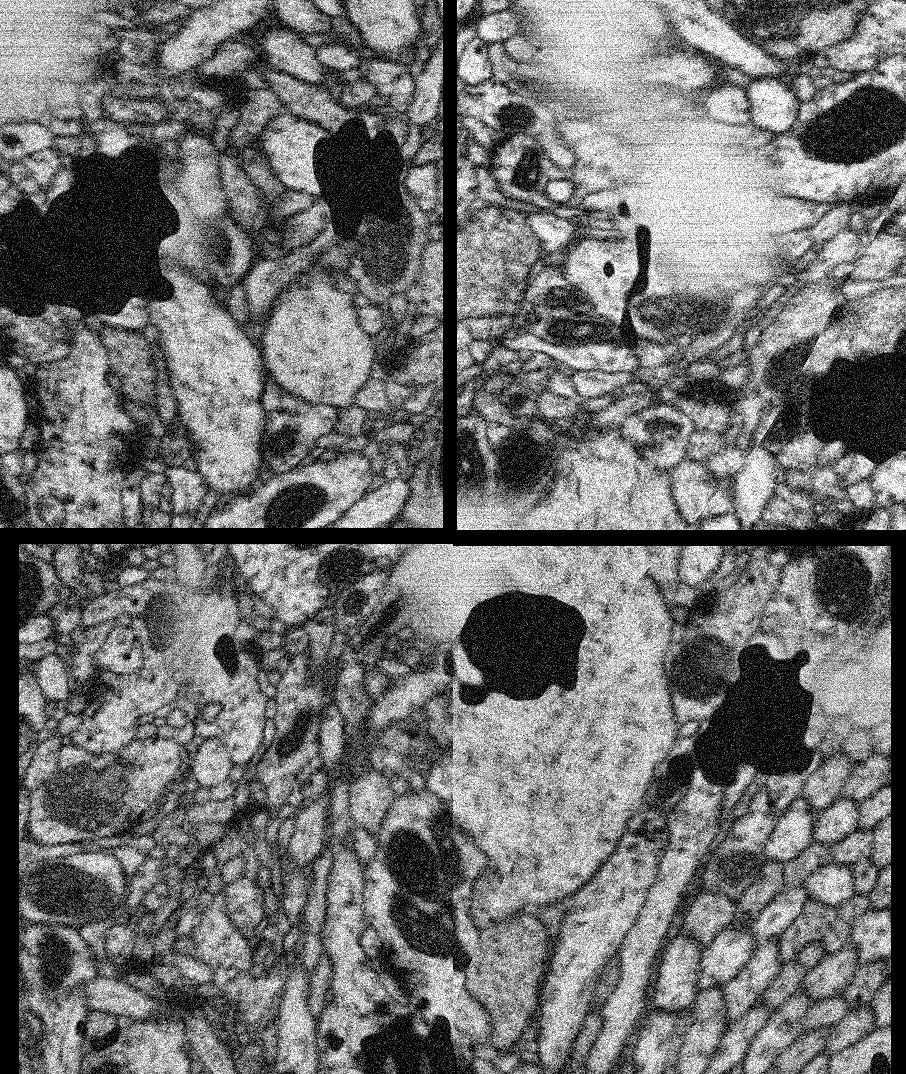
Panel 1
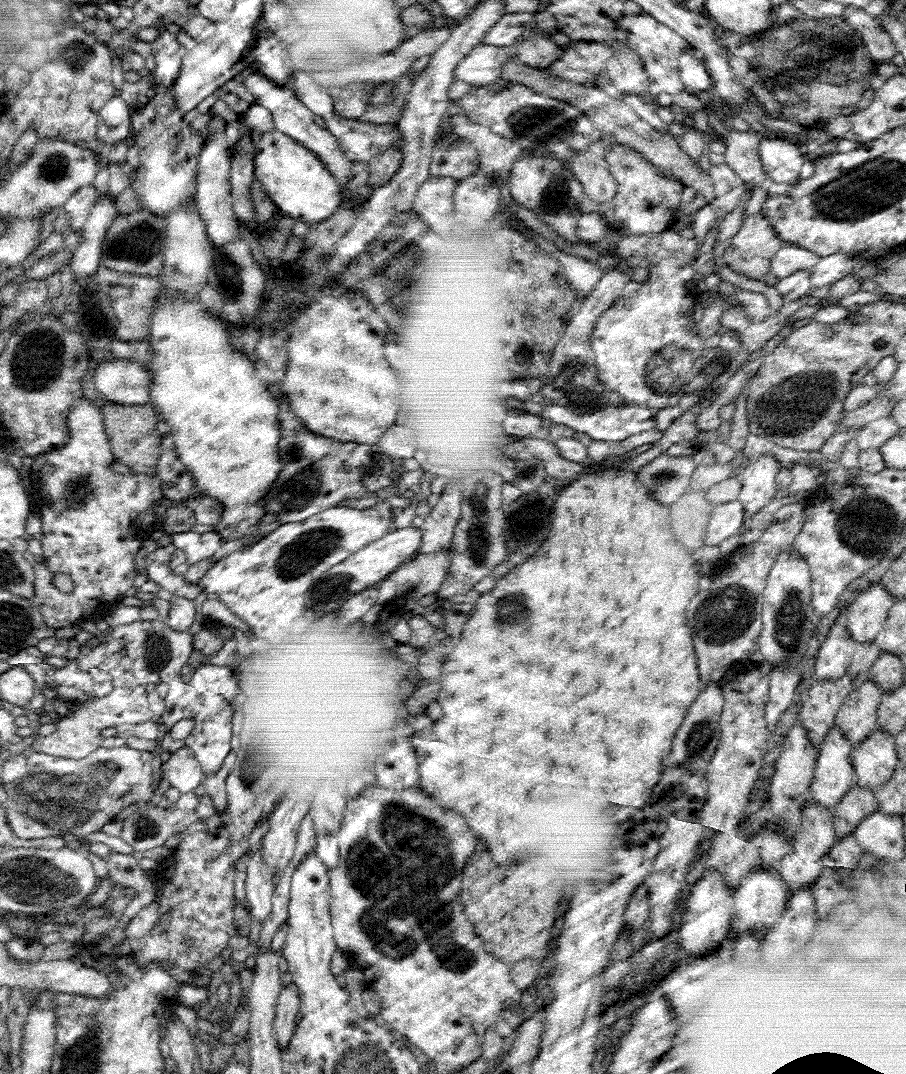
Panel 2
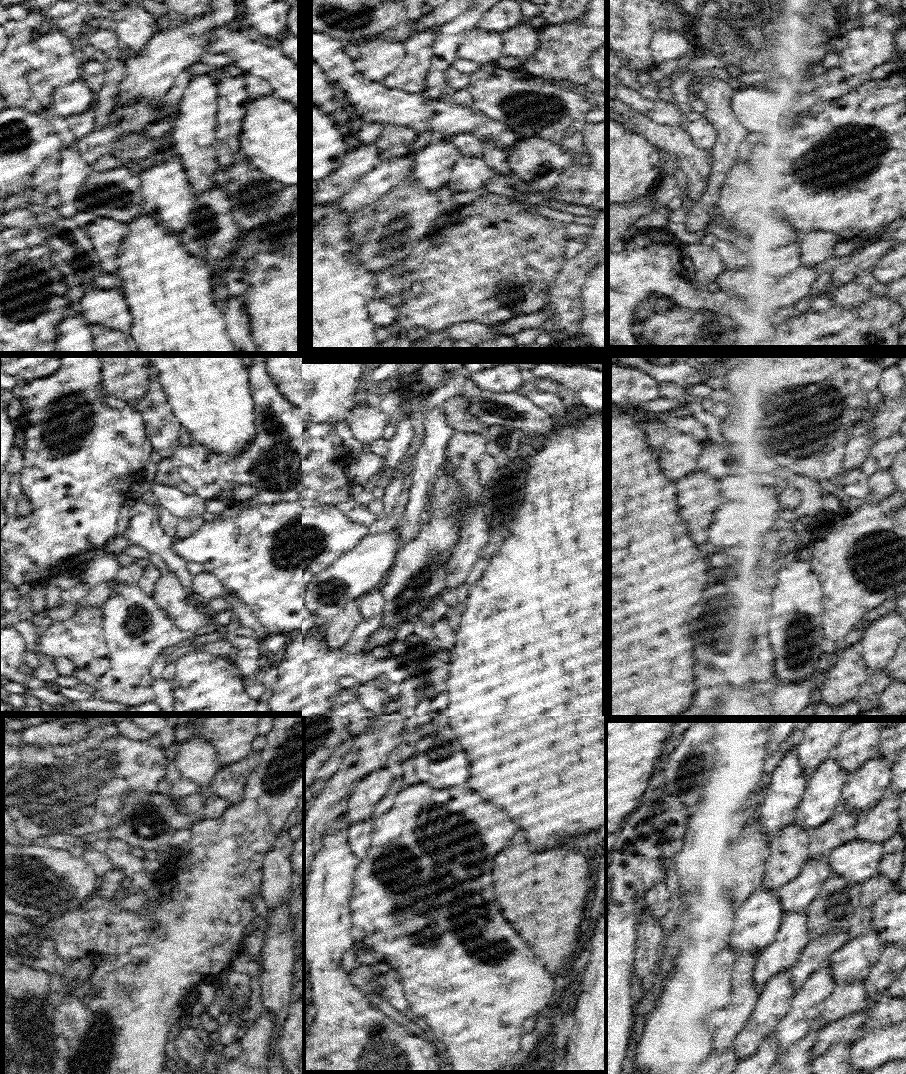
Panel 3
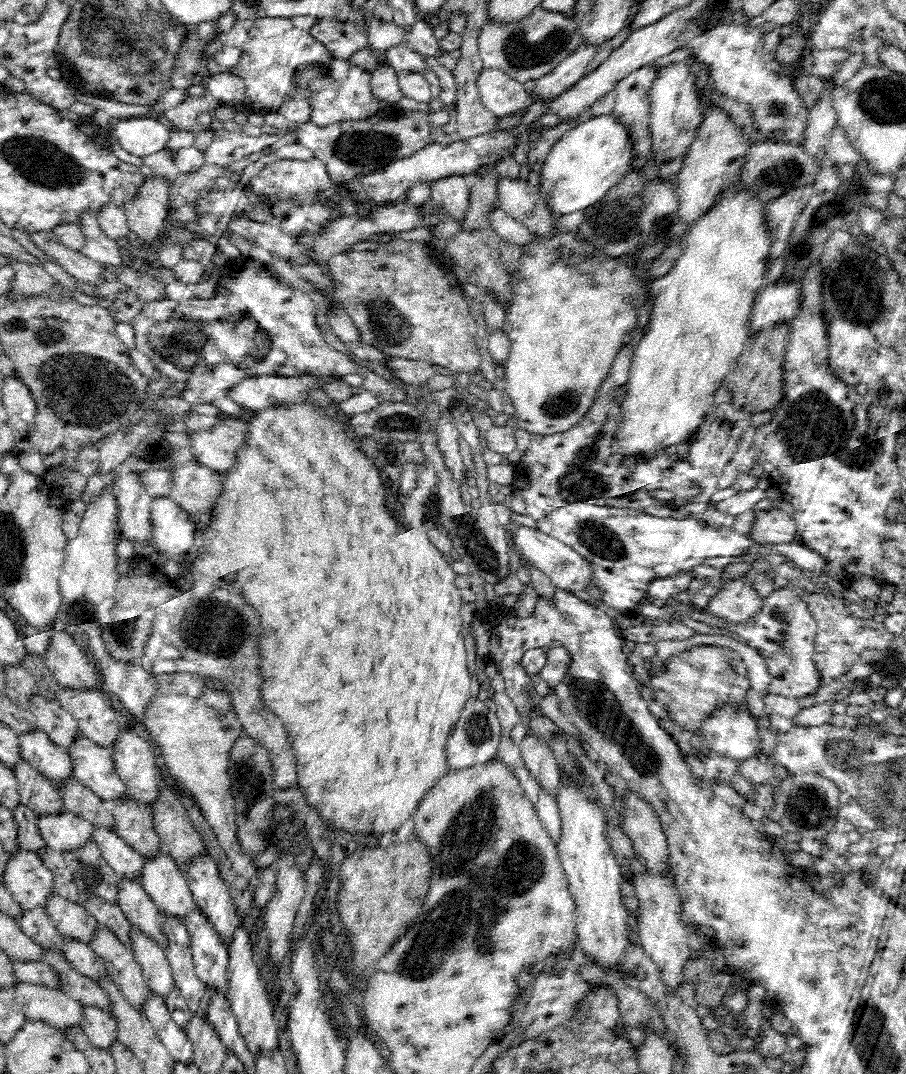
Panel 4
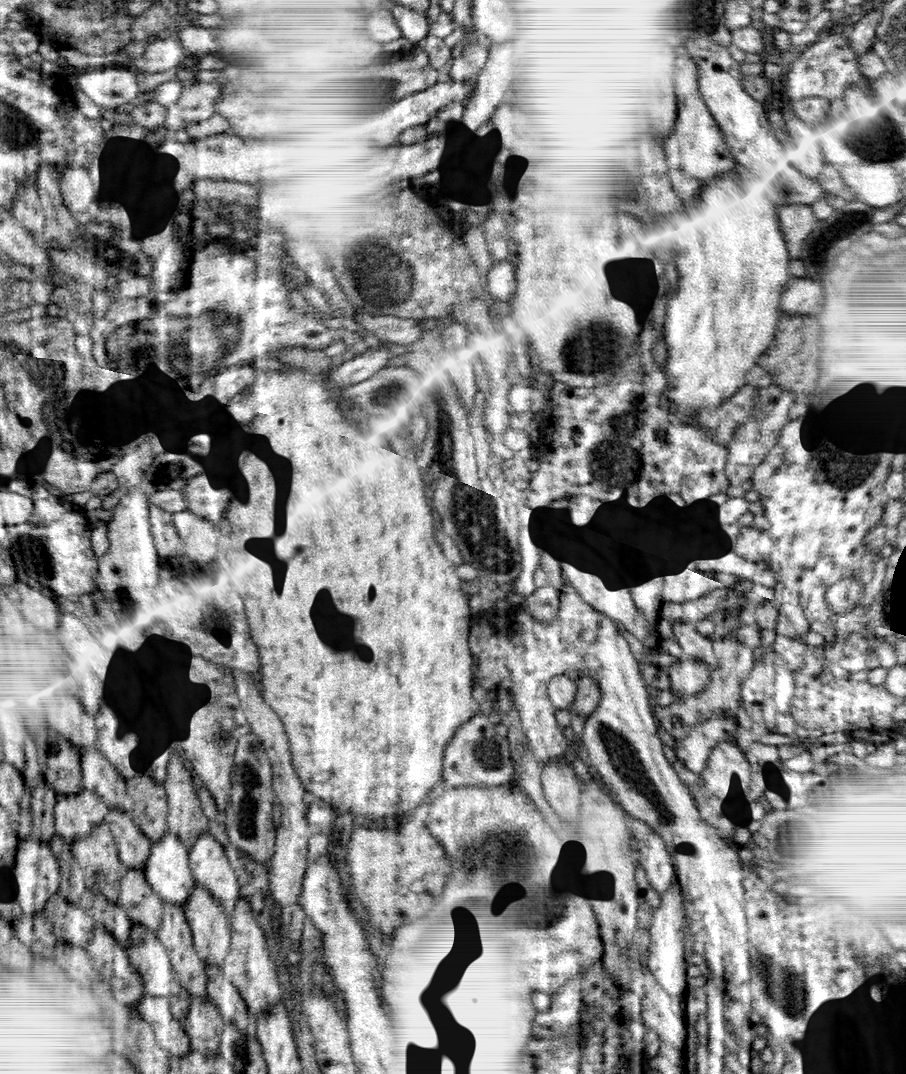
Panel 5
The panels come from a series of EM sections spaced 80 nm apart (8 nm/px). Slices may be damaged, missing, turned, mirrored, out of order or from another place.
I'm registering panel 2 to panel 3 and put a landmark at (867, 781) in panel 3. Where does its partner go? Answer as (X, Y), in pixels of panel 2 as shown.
(877, 739)

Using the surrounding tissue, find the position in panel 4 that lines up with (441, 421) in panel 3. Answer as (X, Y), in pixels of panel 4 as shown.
(440, 438)

